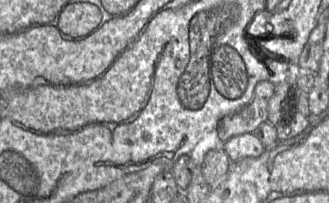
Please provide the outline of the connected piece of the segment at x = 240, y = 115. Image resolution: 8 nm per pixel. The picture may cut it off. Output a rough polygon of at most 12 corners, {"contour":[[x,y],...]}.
{"contour":[[256,84],[249,104],[216,127],[225,143],[268,120],[275,84]]}

